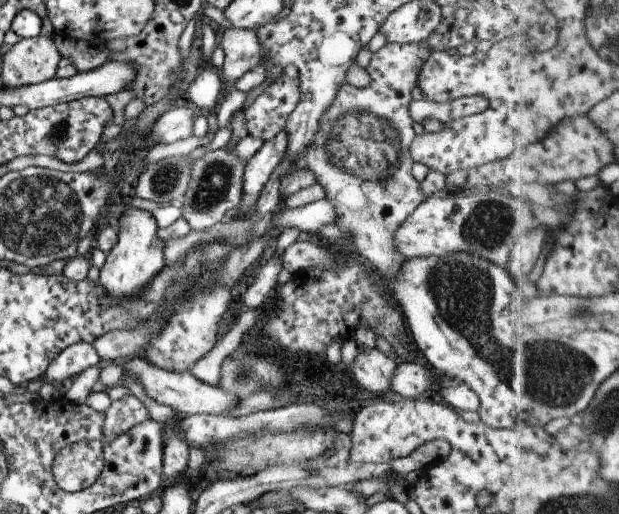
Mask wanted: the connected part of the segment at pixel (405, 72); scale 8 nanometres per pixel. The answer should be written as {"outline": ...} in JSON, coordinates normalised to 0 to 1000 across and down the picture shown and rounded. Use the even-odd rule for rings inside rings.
{"outline":[[[683,82],[675,86],[627,86],[620,88],[617,95],[603,103],[598,125],[590,132],[591,138],[598,144],[601,152],[601,161],[595,165],[590,173],[575,173],[569,165],[564,165],[557,160],[546,177],[543,195],[540,202],[525,218],[527,224],[517,232],[517,245],[512,263],[504,274],[502,282],[496,286],[494,305],[491,309],[491,319],[506,335],[506,340],[511,340],[512,358],[520,360],[527,368],[527,389],[532,395],[536,395],[536,401],[543,407],[543,412],[548,416],[548,426],[541,432],[549,446],[557,449],[559,455],[565,455],[570,475],[578,484],[578,490],[583,496],[583,502],[591,508],[604,525],[614,535],[619,537],[624,545],[640,545],[641,537],[648,531],[651,523],[651,514],[662,504],[653,496],[648,496],[638,479],[638,457],[646,444],[649,434],[656,432],[656,426],[661,426],[664,416],[669,416],[669,411],[690,387],[690,381],[682,370],[680,356],[672,352],[664,337],[664,327],[669,313],[662,304],[662,282],[667,274],[667,268],[672,265],[669,257],[667,243],[669,233],[661,224],[661,202],[667,196],[664,177],[667,169],[674,167],[674,156],[677,154],[677,140],[687,123],[687,117],[696,107],[698,97],[691,97],[687,91]]]}

